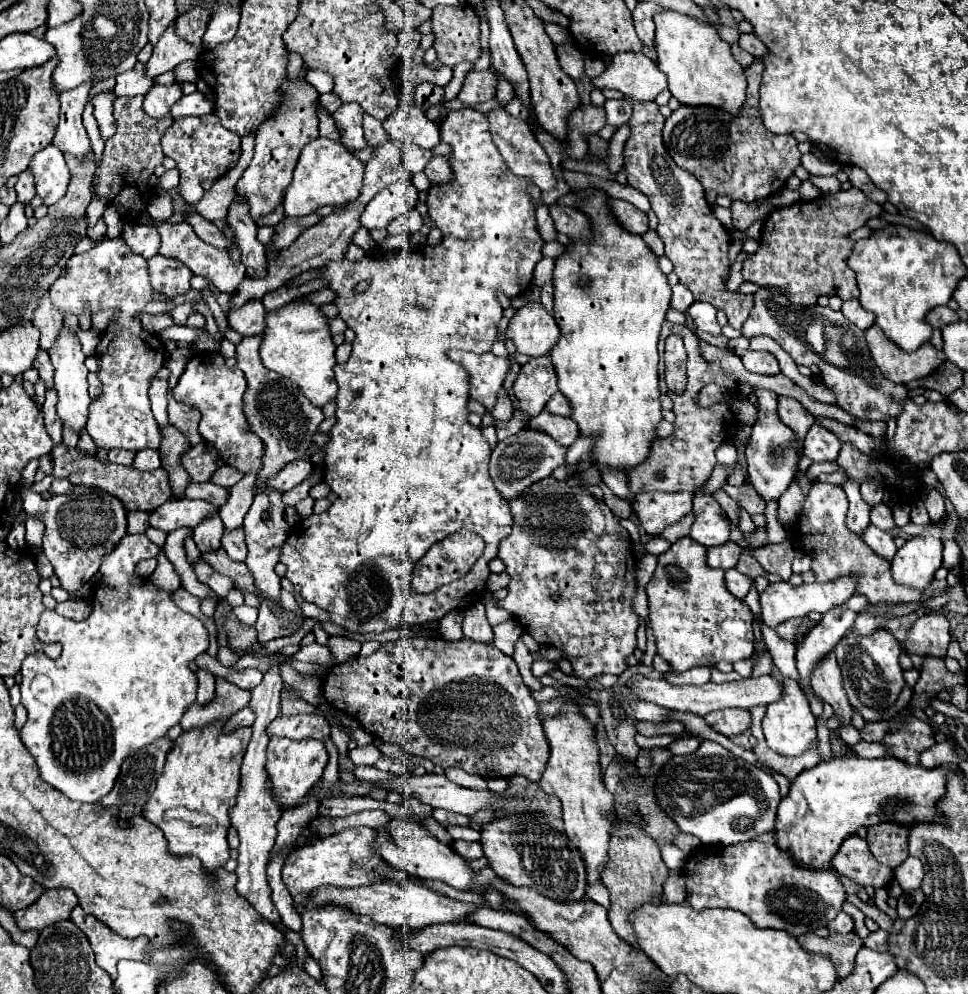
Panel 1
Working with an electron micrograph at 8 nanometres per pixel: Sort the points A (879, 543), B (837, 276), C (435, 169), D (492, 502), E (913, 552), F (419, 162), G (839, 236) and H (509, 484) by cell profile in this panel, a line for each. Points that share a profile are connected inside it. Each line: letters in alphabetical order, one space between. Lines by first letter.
A
B G
C
D
E
F
H

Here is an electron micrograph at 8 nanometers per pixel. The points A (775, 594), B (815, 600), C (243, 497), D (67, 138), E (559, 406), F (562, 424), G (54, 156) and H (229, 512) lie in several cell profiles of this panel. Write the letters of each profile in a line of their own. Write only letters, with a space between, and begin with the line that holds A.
A B
C H
D
E
F
G

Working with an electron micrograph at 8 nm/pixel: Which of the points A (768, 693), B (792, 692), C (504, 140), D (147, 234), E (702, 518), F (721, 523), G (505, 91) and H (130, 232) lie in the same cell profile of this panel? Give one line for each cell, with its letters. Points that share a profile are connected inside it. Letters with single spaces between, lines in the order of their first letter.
A
B
C
D H
E F
G

